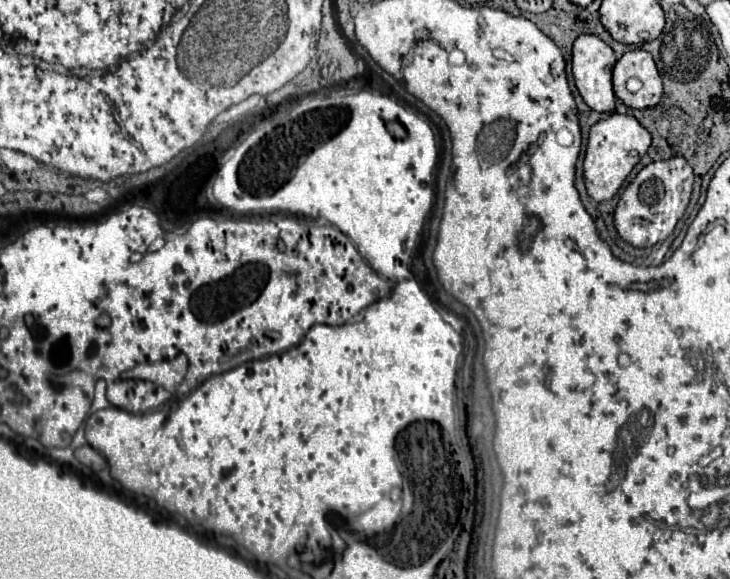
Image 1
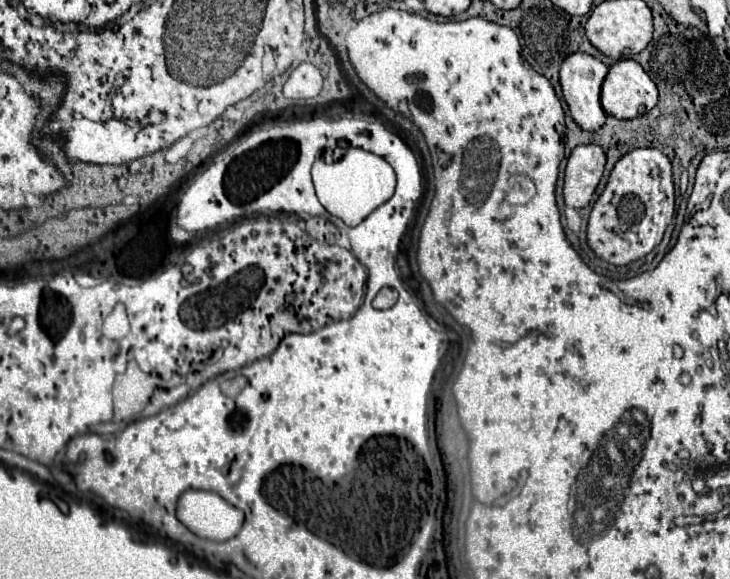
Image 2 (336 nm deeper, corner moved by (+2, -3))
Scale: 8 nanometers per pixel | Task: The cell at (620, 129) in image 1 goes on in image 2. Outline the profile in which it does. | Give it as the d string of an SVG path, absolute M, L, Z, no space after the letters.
M578 145L572 149L564 171L564 203L566 207L586 207L600 183L606 155L598 145Z

